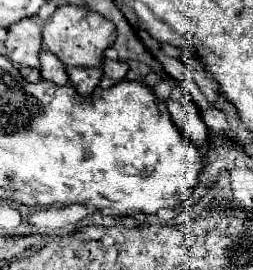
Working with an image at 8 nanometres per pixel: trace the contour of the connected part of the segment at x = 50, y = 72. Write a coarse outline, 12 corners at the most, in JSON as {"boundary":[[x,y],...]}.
{"boundary":[[48,50],[40,52],[42,78],[68,84],[66,66]]}

